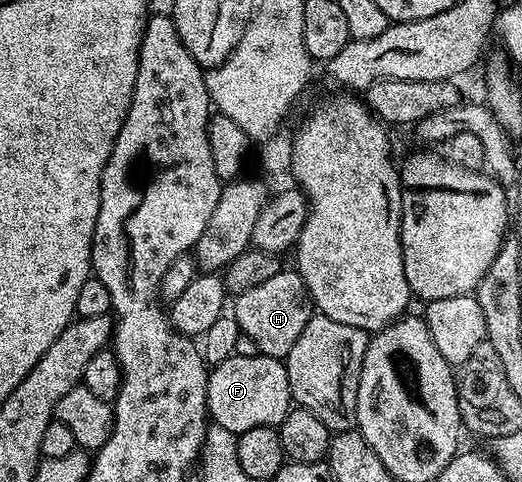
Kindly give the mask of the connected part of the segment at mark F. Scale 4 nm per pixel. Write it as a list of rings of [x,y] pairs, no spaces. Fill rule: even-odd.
[[[236,354],[216,365],[207,382],[209,419],[216,427],[235,434],[255,430],[255,426],[279,426],[288,414],[293,395],[287,382],[284,363],[275,356],[243,358]]]

